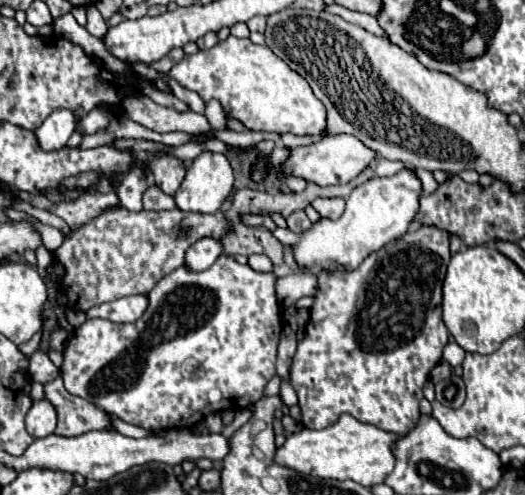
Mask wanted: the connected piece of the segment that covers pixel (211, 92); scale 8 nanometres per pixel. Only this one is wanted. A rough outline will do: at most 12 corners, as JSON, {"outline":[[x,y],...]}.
{"outline":[[229,35],[169,75],[251,131],[317,135],[325,105]]}

